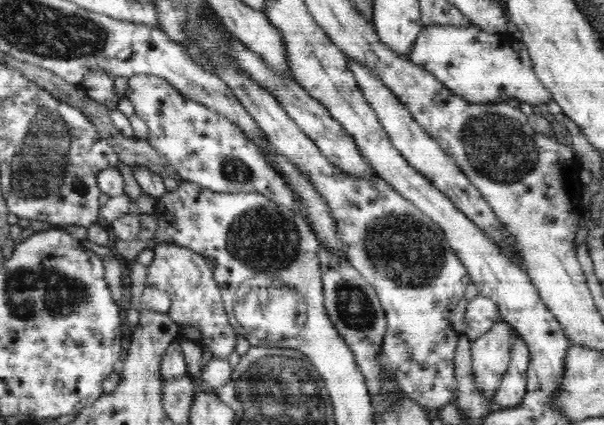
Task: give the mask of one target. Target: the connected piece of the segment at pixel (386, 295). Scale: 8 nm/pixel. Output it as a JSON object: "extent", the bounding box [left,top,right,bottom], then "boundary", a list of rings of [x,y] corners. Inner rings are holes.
{"extent":[185,17,471,409],"boundary":[[[198,17],[196,20],[190,20],[185,30],[195,32],[195,42],[200,44],[201,50],[204,50],[213,62],[217,62],[217,66],[221,68],[219,77],[232,89],[234,96],[258,123],[266,138],[269,139],[270,146],[284,155],[294,168],[306,173],[310,184],[314,185],[315,192],[326,201],[330,216],[334,217],[334,228],[338,231],[338,240],[342,241],[346,249],[346,259],[372,285],[386,314],[388,326],[383,352],[402,392],[426,409],[440,408],[454,402],[457,383],[453,361],[462,334],[454,330],[450,315],[451,311],[455,310],[458,301],[464,298],[464,292],[471,278],[468,269],[446,240],[444,231],[415,204],[386,184],[381,177],[354,178],[353,175],[346,174],[344,170],[334,166],[322,154],[314,141],[298,128],[296,122],[287,117],[286,110],[282,109],[282,105],[278,104],[278,101],[270,96],[266,89],[259,88],[258,84],[250,80],[248,73],[242,73],[242,69],[234,68],[234,65],[226,60],[223,56],[226,41],[222,40],[223,30],[218,29],[218,25],[212,25],[210,21]]]}

